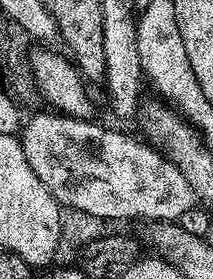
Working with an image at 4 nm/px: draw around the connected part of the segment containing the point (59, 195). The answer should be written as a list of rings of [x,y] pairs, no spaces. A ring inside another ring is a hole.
[[[44,110],[38,116],[24,121],[19,132],[23,153],[35,175],[43,186],[66,208],[74,208],[99,220],[155,220],[180,221],[187,210],[195,207],[195,197],[187,178],[169,160],[166,160],[152,144],[136,140],[125,132],[93,124],[92,119],[77,120],[73,116],[62,116],[53,110]]]

